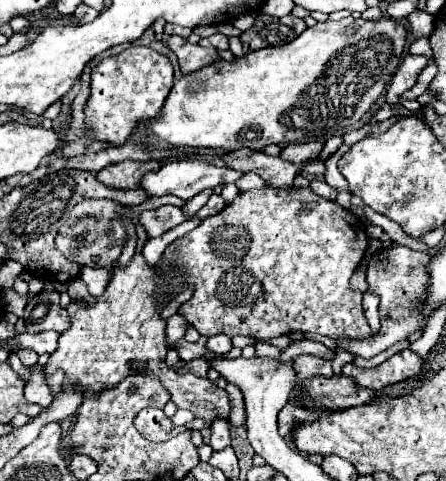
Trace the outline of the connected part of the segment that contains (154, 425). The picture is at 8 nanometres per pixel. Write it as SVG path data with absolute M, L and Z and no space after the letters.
M143 409L137 417L135 417L135 429L149 441L153 443L161 443L167 441L171 437L175 437L177 433L181 433L187 428L185 426L173 427L171 419L161 411L161 409Z

